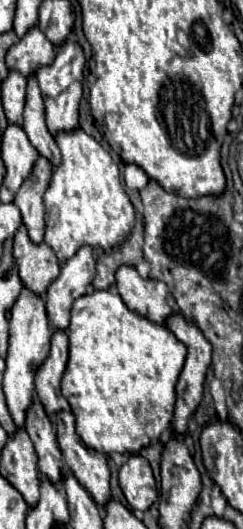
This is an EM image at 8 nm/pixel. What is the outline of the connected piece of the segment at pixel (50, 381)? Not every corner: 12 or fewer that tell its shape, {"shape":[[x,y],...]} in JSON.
{"shape":[[67,331],[51,335],[35,373],[35,393],[49,415],[71,409],[59,387],[69,359]]}

